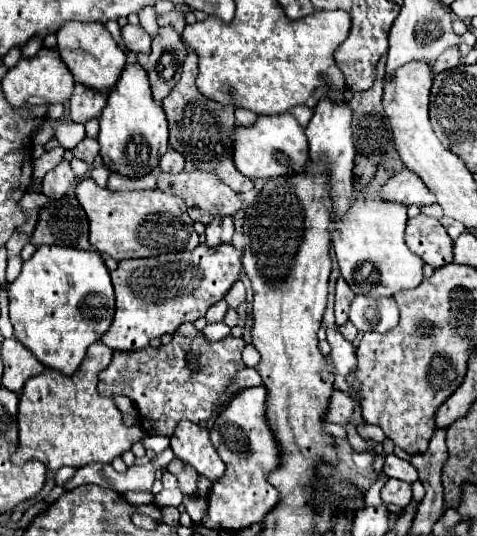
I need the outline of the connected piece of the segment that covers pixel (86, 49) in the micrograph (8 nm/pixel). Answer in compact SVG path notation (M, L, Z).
M67 22L63 28L57 32L57 50L75 76L77 82L91 86L93 90L99 92L109 92L115 82L119 72L123 72L123 66L127 64L125 52L119 48L119 44L113 40L113 36L107 32L107 28L99 22L91 24L79 24L79 22Z

